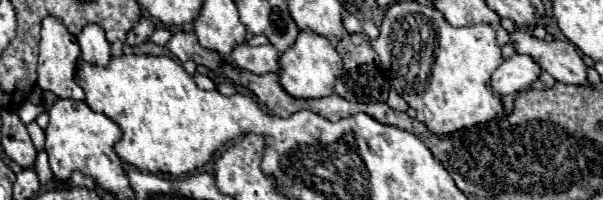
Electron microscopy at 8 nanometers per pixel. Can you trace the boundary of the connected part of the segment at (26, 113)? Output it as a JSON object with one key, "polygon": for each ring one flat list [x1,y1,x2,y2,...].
{"polygon":[[42,101,40,105,36,105,36,107,34,107,34,105,24,105,24,107,18,111,18,115,20,115,24,121,30,123,30,121,34,121,42,111,44,111,44,101]]}

